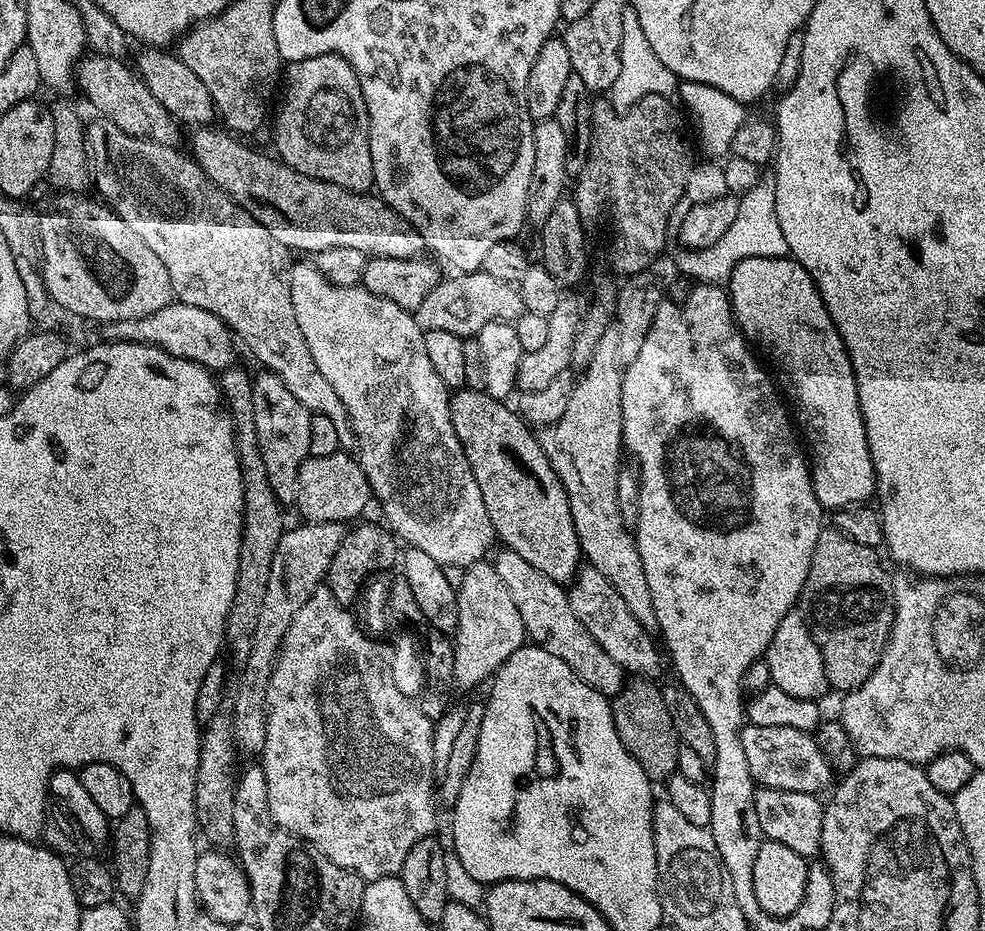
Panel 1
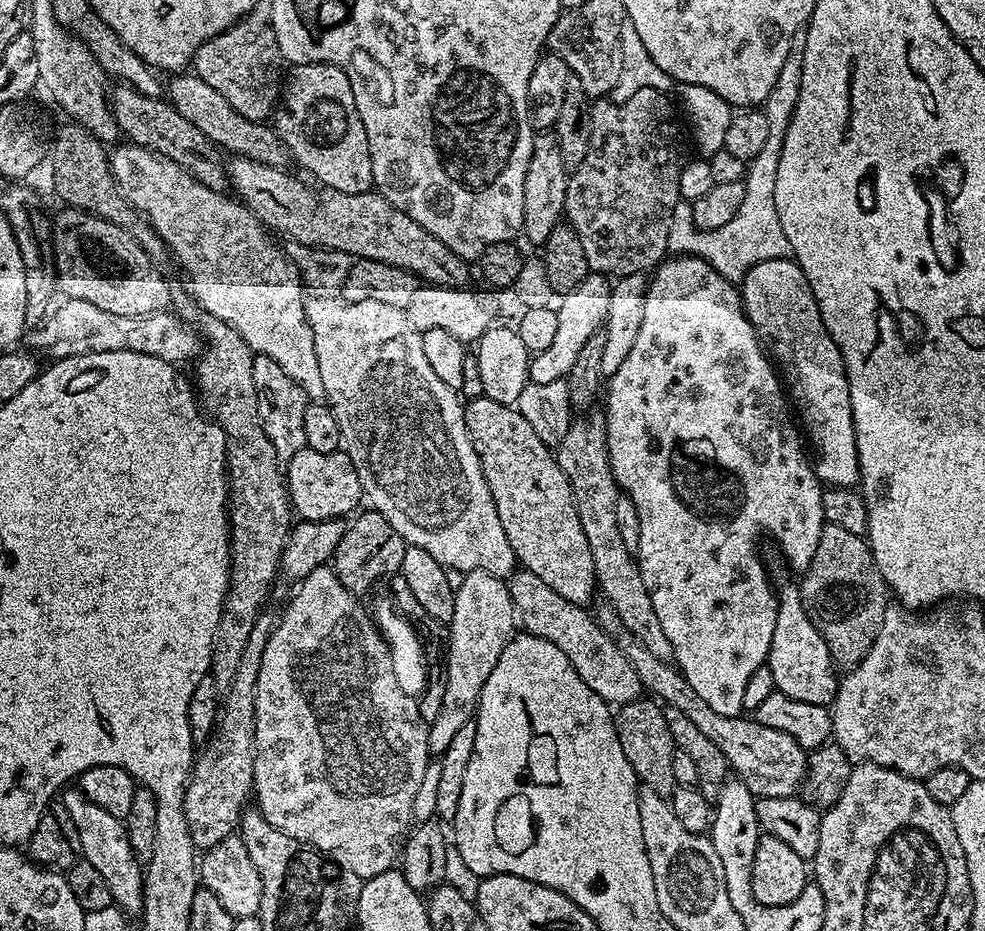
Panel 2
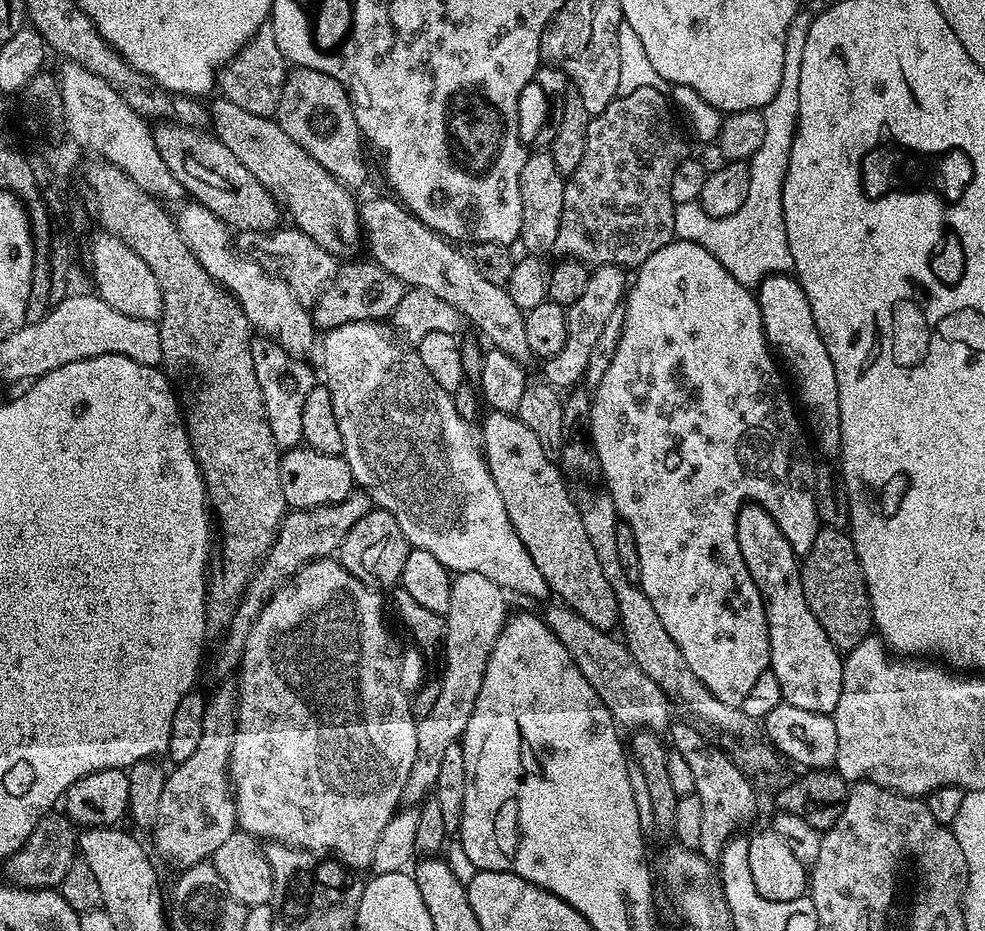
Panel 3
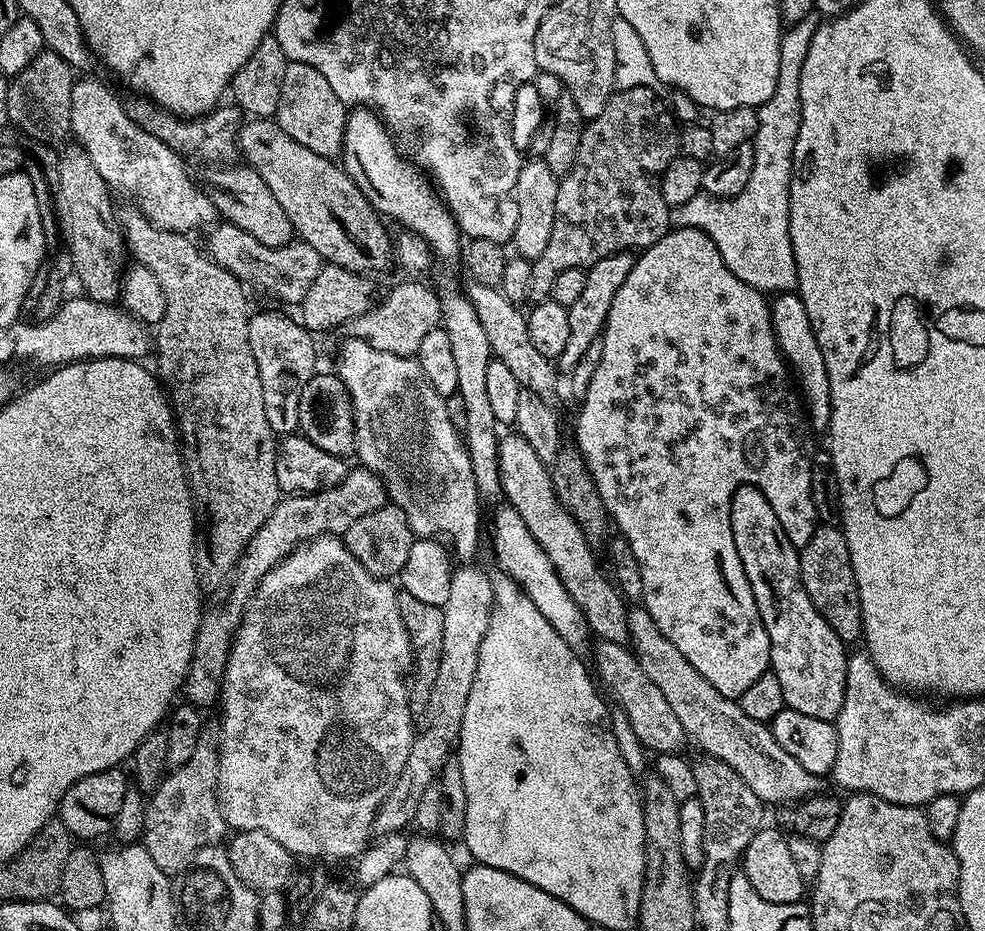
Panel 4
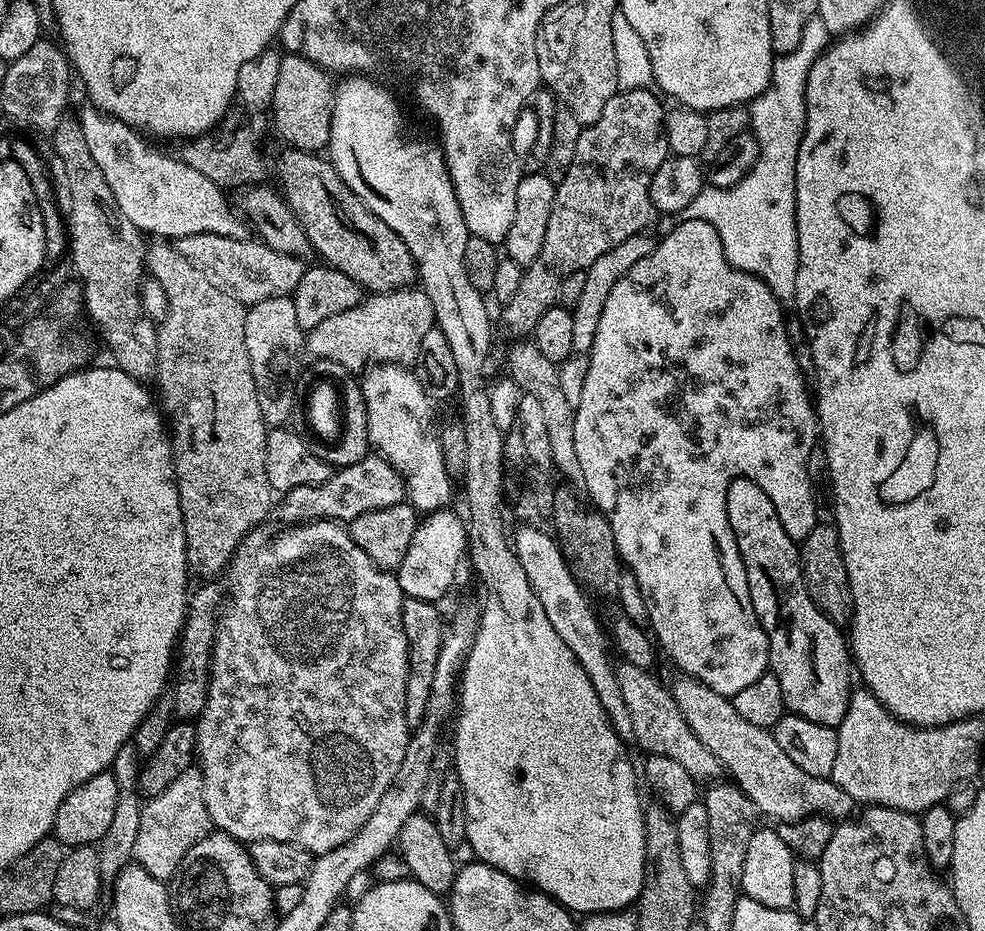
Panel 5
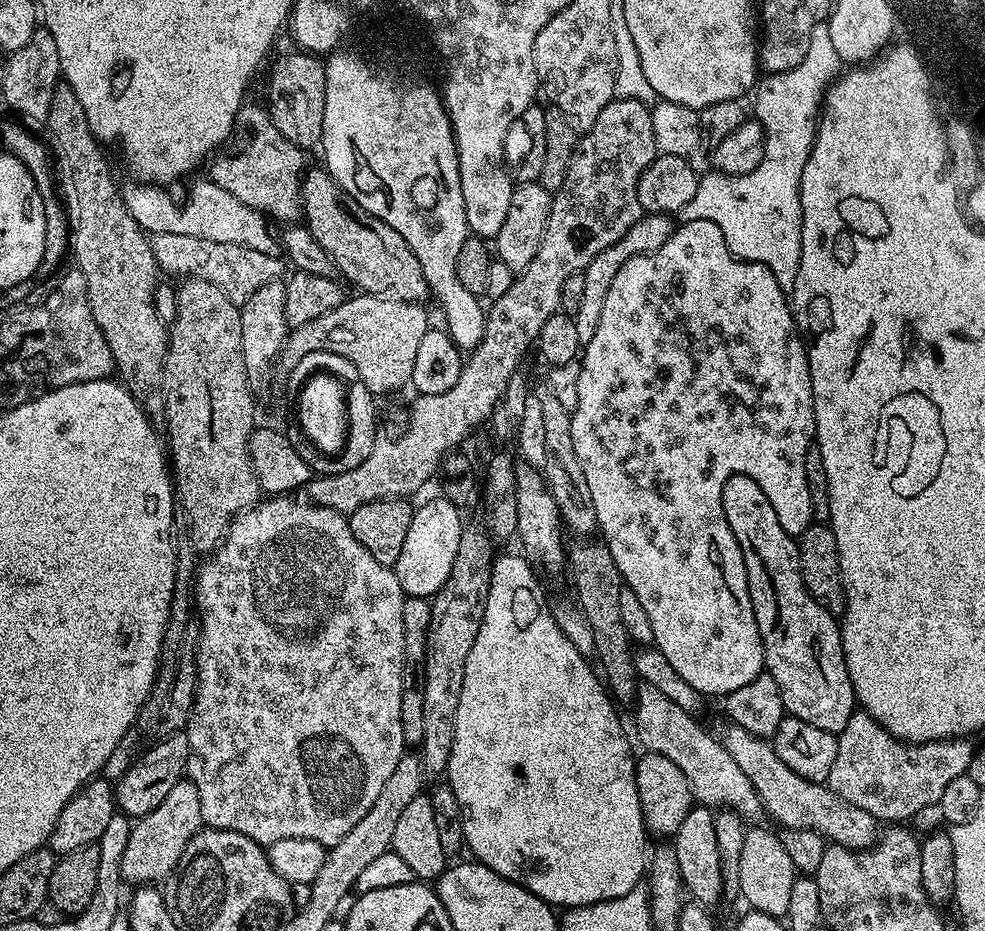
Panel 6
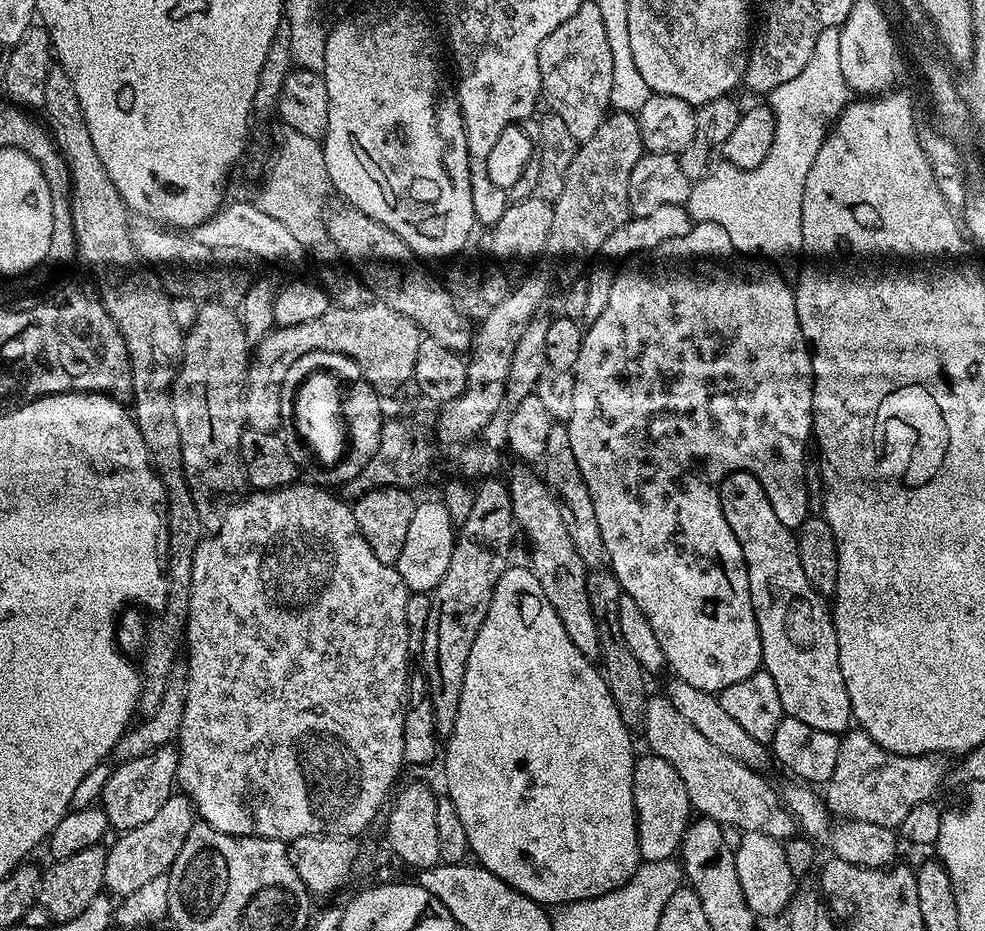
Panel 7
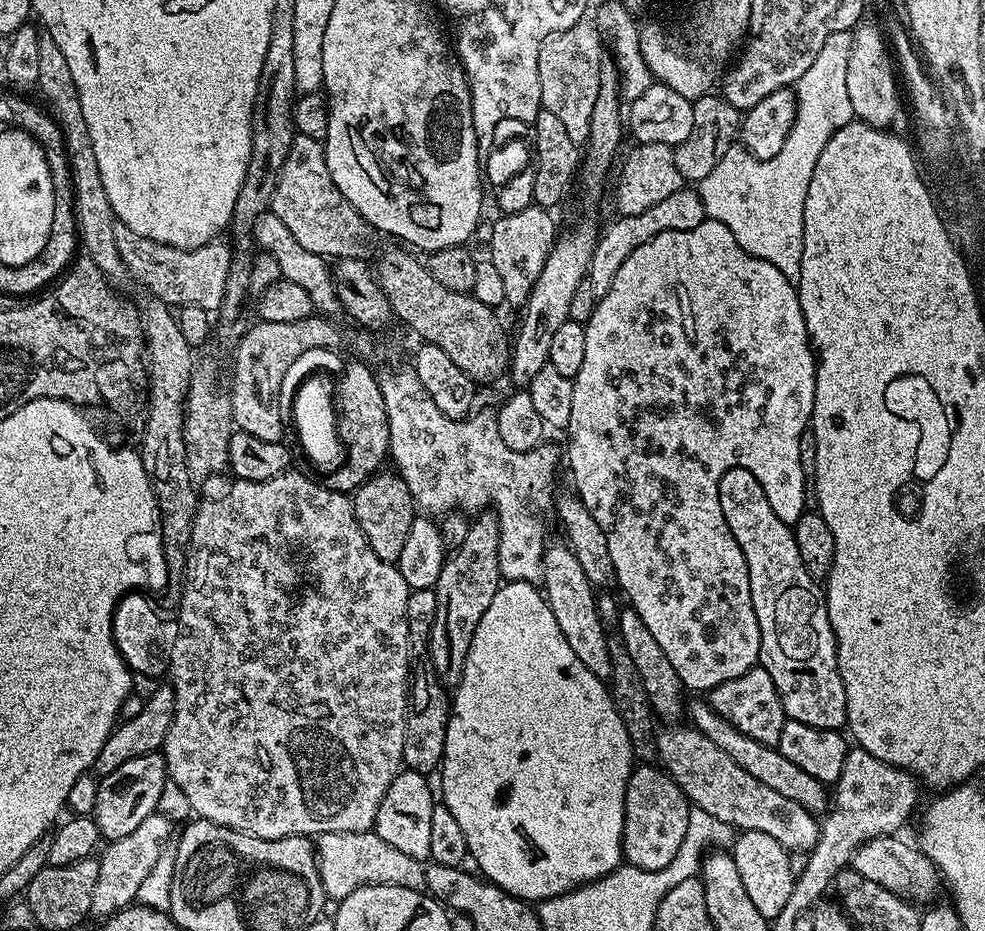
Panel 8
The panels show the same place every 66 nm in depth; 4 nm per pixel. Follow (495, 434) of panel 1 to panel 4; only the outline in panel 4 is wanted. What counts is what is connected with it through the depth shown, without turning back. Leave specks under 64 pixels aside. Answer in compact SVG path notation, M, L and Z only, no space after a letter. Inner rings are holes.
M511 434L499 441L498 466L500 481L504 491L503 499L526 522L526 530L534 534L538 546L546 550L558 578L562 578L562 586L566 586L566 594L578 602L578 610L588 623L588 631L599 641L608 643L629 643L628 609L620 589L600 570L595 556L592 554L590 542L586 538L576 520L563 508L555 494L551 482L552 473L549 465L543 464L534 454L530 442L518 434Z

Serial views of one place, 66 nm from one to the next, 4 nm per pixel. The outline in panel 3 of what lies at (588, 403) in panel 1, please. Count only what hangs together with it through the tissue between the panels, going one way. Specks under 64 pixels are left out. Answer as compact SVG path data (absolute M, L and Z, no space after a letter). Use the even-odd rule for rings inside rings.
M607 491L592 492L589 496L579 497L580 517L582 526L586 526L586 534L590 537L590 546L594 546L594 554L598 554L598 562L602 562L602 574L606 574L606 582L614 590L614 598L618 600L618 625L619 635L622 641L630 650L634 662L642 666L646 678L655 682L666 695L669 701L682 704L686 711L689 712L693 721L701 720L705 729L713 728L716 732L736 732L743 724L746 724L746 717L739 707L718 702L714 694L690 670L686 658L682 658L682 650L678 650L674 638L666 634L666 626L658 619L658 614L654 606L650 606L650 598L640 588L639 584L632 584L630 578L622 572L622 565L618 562L618 545L614 530L618 523L616 507L611 498L608 497ZM621 632L621 633L620 633ZM708 727L708 728L707 728Z

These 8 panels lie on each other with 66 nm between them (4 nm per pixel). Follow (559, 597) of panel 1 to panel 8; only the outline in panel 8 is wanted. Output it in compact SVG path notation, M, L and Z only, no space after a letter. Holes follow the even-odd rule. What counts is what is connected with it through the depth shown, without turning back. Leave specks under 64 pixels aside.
M680 726L665 727L668 729L657 735L656 755L664 771L684 791L692 808L701 808L706 810L706 814L714 814L714 818L732 825L733 829L770 834L770 838L774 838L774 842L778 842L789 852L809 853L812 851L813 846L818 842L822 827L821 821L813 813L802 810L802 806L798 806L798 802L790 802L790 798L782 798L782 794L770 790L770 786L762 786L762 782L758 782L758 778L746 774L746 770L742 770L742 766L738 766L734 762L734 758L730 758L730 754L722 754L722 750L718 750L718 746L714 746L714 742L710 742L710 738L706 738L695 728L691 726L676 727Z

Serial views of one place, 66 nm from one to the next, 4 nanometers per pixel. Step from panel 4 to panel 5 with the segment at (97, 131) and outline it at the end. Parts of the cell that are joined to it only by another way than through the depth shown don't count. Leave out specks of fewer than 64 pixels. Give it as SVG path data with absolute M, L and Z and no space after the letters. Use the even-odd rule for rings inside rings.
M95 106L87 107L78 113L86 146L90 146L90 154L94 162L98 162L98 170L102 170L103 176L106 177L106 182L110 185L110 194L114 194L114 202L118 202L118 210L122 210L122 214L126 214L126 218L134 222L134 226L141 232L152 238L167 238L172 242L194 234L210 234L239 240L249 235L247 223L239 211L234 210L233 205L232 208L228 205L228 200L224 197L227 196L225 189L219 184L210 182L206 174L198 174L194 166L186 166L186 162L175 155L167 156L166 153L151 148L147 144L149 141L130 125L123 124L112 116L103 115Z

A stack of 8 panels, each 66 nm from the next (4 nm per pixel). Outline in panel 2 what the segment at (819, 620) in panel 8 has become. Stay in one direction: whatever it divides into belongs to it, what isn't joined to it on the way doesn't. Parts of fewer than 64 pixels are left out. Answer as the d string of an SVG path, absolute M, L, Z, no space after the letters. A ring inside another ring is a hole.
M795 579L784 580L778 584L774 638L770 642L766 666L770 674L774 674L776 691L790 698L798 698L798 702L828 706L836 699L838 669L830 658L830 650L826 650L826 642L822 642L822 634L818 634L814 622L806 618L806 610L800 597L800 585Z

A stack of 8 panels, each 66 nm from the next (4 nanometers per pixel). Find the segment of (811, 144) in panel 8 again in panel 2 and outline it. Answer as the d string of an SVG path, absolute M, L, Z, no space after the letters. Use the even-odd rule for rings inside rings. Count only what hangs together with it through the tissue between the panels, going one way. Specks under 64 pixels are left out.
M804 32L794 34L794 42L790 46L790 54L786 62L782 62L782 70L778 74L778 82L774 82L774 90L764 100L762 110L766 114L766 122L770 125L770 138L766 138L766 146L753 160L747 161L746 175L743 179L746 198L742 198L742 206L726 226L713 232L701 232L692 217L691 207L678 208L673 214L669 232L668 252L681 256L697 256L706 261L722 278L733 282L743 281L744 276L758 262L783 260L789 255L788 239L782 230L782 222L778 218L778 206L774 206L774 185L778 182L778 166L780 151L786 138L786 130L790 126L790 118L794 114L794 106L798 102L798 94L802 86L802 62L804 61Z

